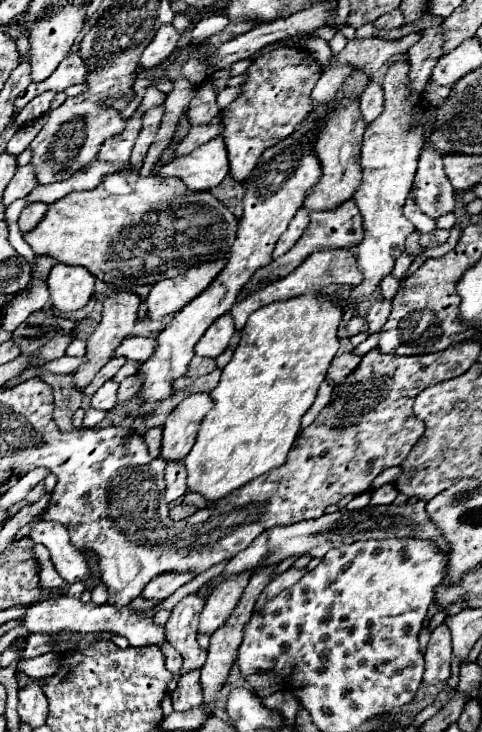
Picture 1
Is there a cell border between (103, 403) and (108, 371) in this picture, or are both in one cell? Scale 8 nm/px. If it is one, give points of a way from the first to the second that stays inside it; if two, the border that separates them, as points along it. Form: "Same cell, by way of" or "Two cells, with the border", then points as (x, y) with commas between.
Two cells, with the border (92, 397), (106, 382), (108, 382), (108, 380), (113, 379)

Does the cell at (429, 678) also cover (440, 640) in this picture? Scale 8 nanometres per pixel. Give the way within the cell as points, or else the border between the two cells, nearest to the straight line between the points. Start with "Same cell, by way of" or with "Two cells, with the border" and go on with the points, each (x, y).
Same cell, by way of (433, 659)

